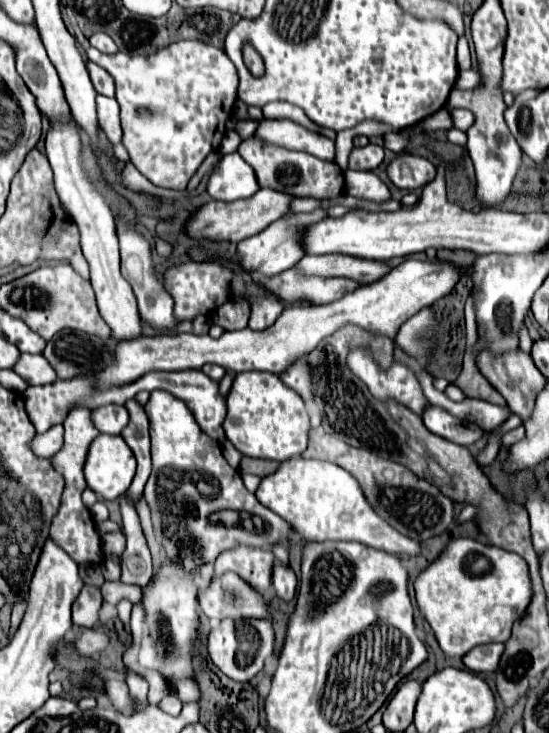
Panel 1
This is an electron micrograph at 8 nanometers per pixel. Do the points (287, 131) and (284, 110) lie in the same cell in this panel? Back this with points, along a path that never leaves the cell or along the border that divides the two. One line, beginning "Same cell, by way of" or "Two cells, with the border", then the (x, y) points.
Two cells, with the border (264, 118), (290, 120), (295, 124), (301, 125), (303, 128), (315, 131), (320, 135), (325, 135), (328, 139), (335, 140)

